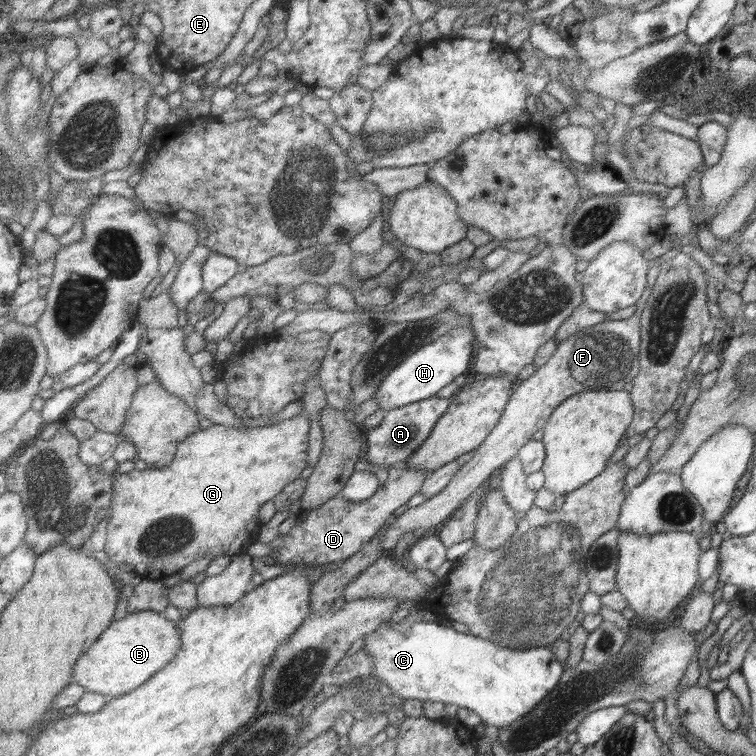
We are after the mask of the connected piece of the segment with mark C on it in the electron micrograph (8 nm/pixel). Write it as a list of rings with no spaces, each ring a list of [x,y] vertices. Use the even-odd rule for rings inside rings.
[[[445,620],[422,621],[410,626],[410,630],[406,632],[398,632],[394,624],[397,623],[387,623],[386,629],[380,635],[367,636],[361,649],[373,658],[374,674],[387,685],[392,694],[407,700],[455,704],[475,712],[484,724],[493,725],[498,729],[523,717],[541,699],[545,699],[558,685],[565,670],[562,662],[545,647],[523,650],[501,647],[491,640],[470,633],[461,634]]]

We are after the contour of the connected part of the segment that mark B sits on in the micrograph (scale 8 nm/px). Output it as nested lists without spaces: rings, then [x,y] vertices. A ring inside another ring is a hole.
[[[154,611],[130,613],[126,619],[113,622],[111,628],[107,628],[107,632],[103,632],[103,636],[91,646],[91,649],[79,658],[72,682],[83,686],[88,692],[103,694],[109,700],[115,699],[146,684],[157,672],[171,663],[181,650],[182,634],[178,630],[177,622],[167,620],[163,613]]]

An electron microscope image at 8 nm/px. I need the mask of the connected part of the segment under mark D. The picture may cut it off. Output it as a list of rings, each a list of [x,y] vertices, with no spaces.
[[[390,467],[389,477],[381,485],[381,488],[369,500],[363,502],[351,502],[342,495],[333,497],[329,502],[308,510],[304,520],[298,520],[286,535],[279,535],[283,541],[283,547],[273,551],[267,564],[274,565],[303,565],[319,566],[343,562],[357,554],[364,544],[373,540],[379,534],[388,521],[393,519],[393,512],[407,504],[415,494],[423,490],[427,471],[415,469],[399,469]]]

